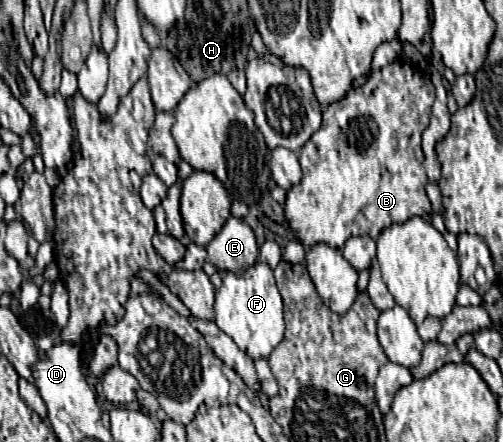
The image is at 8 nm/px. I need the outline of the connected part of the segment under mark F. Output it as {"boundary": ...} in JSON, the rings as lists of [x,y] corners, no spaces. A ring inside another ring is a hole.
{"boundary":[[[264,262],[254,264],[242,276],[234,276],[232,272],[224,274],[222,286],[216,290],[214,304],[216,326],[228,334],[236,346],[246,352],[248,358],[268,358],[270,352],[282,342],[284,336],[284,318],[282,318],[282,298],[278,294],[272,268]]]}

